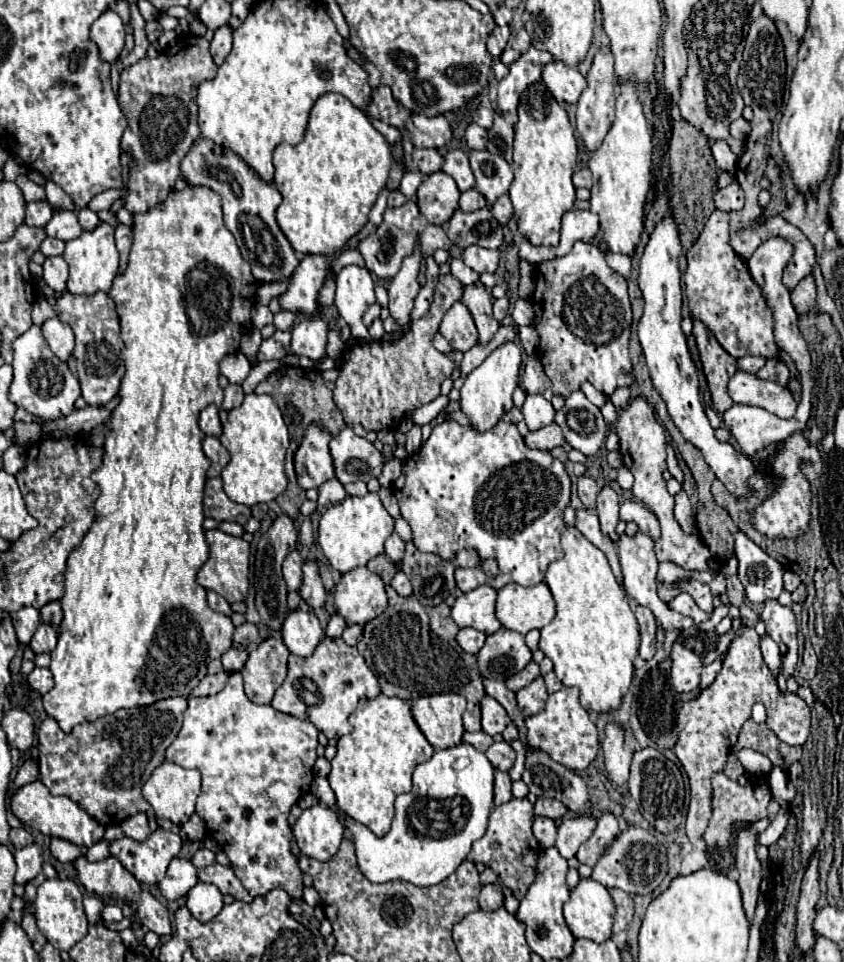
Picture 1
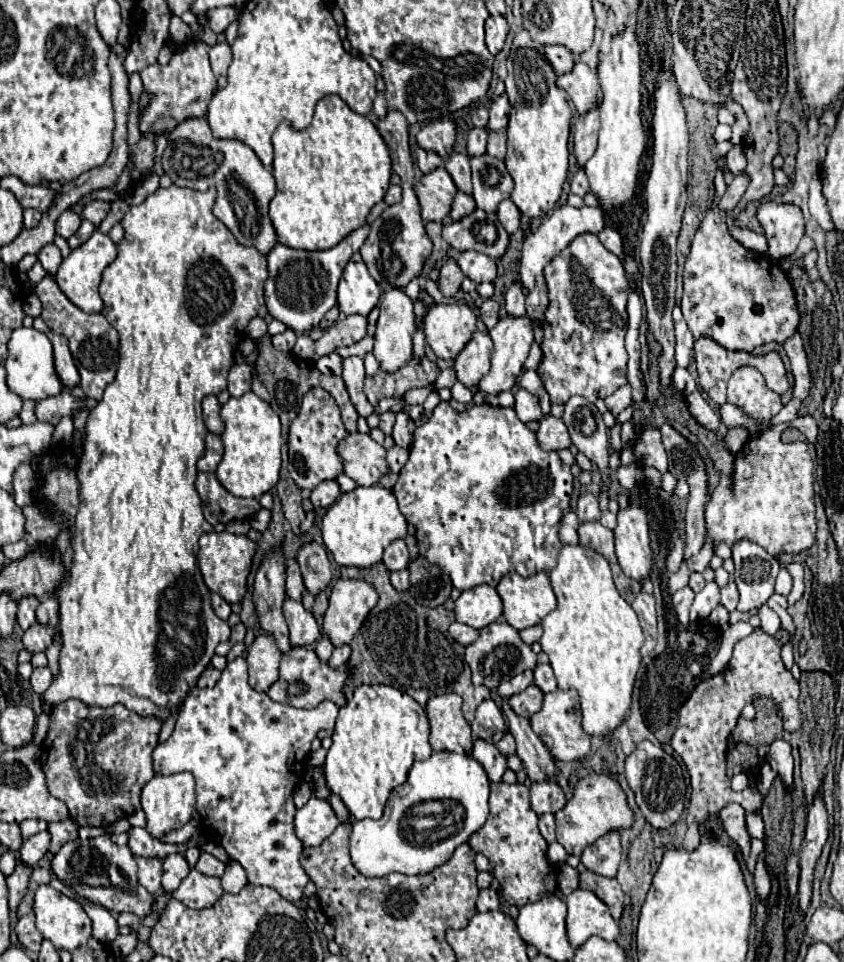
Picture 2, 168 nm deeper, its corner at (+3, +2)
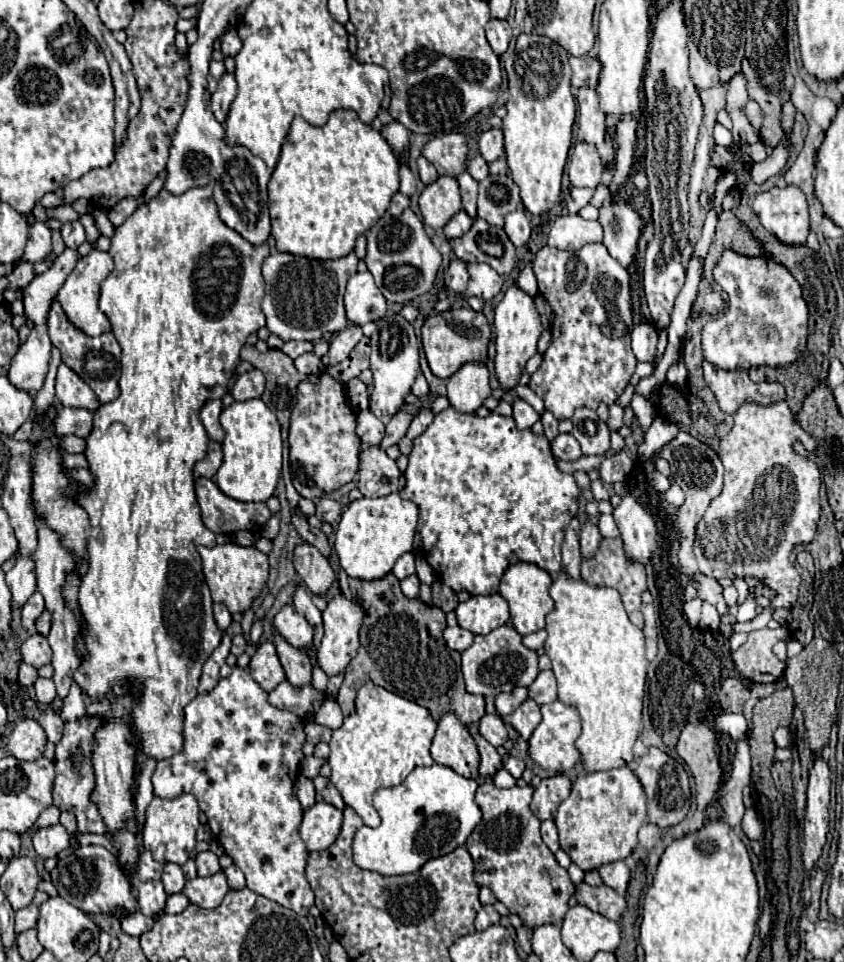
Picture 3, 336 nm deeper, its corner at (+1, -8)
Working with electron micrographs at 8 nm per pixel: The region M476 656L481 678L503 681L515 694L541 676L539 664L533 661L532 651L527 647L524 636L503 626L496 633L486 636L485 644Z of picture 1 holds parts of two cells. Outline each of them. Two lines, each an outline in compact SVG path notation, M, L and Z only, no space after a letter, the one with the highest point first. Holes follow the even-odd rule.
M503 626L496 633L486 636L485 644L476 656L481 678L503 682L525 669L533 660L532 651L527 647L524 636Z
M531 660L531 663L519 671L519 673L509 677L506 681L507 688L517 694L517 691L527 687L535 679L541 676L539 664Z

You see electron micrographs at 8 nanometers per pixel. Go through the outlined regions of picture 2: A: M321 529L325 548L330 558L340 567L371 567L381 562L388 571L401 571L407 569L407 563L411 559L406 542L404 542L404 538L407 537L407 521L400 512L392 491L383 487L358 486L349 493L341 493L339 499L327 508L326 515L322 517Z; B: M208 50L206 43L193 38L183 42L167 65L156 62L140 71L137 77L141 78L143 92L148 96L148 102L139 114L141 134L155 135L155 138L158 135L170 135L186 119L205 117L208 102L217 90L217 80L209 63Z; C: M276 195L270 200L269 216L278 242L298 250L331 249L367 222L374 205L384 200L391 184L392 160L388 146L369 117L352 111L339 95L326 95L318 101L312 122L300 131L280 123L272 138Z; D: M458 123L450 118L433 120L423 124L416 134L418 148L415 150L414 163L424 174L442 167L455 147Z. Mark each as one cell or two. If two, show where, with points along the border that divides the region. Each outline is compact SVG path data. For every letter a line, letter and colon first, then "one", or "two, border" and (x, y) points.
A: two, border (403, 539), (400, 537), (394, 538), (383, 549), (381, 561)
B: one
C: one
D: two, border (418, 146), (425, 150), (433, 150), (444, 159)

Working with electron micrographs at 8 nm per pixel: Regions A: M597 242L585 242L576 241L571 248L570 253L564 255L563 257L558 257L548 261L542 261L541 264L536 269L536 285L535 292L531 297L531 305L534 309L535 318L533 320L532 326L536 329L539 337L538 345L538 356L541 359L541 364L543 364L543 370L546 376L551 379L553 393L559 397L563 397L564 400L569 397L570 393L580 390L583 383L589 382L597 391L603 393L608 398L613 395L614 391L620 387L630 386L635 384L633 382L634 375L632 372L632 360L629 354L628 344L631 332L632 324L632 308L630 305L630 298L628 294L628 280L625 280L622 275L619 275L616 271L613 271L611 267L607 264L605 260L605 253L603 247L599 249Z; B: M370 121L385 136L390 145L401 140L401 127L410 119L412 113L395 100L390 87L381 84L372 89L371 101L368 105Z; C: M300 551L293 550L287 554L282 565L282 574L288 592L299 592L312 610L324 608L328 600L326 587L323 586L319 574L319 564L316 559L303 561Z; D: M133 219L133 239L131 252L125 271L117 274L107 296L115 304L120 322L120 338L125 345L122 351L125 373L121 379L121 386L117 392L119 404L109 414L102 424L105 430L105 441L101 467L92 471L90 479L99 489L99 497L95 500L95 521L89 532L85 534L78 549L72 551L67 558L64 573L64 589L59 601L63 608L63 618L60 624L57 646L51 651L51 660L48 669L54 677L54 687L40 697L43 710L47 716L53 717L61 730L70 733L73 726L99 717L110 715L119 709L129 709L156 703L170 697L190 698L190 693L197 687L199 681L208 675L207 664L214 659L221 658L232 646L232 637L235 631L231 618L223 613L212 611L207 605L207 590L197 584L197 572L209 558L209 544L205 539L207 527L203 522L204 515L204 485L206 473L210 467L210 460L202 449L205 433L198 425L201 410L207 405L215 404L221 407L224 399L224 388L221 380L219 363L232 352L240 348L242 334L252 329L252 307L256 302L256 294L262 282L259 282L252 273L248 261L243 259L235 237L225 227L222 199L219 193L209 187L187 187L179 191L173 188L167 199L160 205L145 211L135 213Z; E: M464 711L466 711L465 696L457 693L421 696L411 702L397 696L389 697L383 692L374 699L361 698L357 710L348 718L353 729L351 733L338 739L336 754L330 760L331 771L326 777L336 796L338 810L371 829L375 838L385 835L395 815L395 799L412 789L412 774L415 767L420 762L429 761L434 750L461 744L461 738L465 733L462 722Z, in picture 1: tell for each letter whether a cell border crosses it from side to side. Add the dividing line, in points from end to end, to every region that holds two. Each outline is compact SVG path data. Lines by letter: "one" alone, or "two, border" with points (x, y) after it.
A: one
B: two, border (369, 116), (376, 117), (382, 122), (391, 124), (398, 129)
C: two, border (304, 561), (301, 565), (302, 577), (299, 591)
D: one
E: two, border (410, 702), (412, 717), (433, 750)

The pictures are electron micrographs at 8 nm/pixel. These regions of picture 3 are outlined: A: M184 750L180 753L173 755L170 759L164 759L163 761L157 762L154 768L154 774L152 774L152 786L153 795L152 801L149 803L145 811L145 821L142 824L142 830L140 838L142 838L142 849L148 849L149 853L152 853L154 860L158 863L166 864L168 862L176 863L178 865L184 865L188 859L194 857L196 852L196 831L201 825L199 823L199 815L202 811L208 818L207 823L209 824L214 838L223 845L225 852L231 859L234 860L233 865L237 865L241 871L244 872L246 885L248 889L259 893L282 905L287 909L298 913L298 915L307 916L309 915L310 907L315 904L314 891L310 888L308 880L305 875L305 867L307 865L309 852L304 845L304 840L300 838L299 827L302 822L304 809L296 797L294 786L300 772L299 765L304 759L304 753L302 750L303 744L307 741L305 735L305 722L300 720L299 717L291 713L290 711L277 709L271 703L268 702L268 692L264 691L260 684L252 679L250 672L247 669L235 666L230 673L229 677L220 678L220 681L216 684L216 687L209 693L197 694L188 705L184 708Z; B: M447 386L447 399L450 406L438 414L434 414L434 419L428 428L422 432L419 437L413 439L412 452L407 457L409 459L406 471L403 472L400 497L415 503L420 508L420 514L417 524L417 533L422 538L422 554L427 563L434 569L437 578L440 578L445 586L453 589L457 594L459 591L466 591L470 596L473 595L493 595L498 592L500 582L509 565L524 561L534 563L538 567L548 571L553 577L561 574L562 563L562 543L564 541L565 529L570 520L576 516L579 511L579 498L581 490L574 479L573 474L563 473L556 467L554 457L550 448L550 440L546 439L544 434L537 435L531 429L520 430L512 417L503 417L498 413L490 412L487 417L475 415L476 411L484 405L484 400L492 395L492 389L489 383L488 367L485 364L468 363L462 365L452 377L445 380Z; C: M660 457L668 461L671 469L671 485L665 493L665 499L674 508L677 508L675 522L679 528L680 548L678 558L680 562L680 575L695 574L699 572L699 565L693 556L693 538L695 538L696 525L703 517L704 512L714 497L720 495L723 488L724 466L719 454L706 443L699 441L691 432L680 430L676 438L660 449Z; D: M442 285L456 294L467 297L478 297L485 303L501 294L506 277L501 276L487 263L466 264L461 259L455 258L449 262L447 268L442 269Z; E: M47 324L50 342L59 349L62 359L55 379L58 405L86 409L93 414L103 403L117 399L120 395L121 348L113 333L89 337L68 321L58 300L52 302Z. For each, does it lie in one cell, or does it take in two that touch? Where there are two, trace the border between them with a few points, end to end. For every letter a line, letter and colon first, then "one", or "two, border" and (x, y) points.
A: two, border (155, 796), (174, 798), (189, 792), (195, 798), (201, 810)
B: two, border (450, 406), (459, 412), (474, 414)
C: two, border (672, 481), (683, 490), (684, 494), (684, 500), (678, 508)
D: two, border (467, 264), (468, 279), (463, 293)
E: two, border (62, 363), (67, 365), (91, 389), (102, 404)

